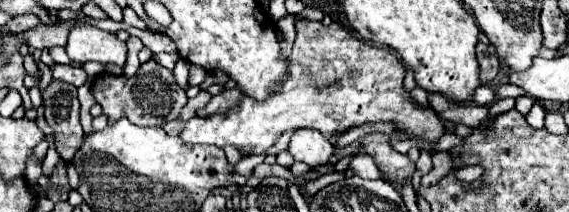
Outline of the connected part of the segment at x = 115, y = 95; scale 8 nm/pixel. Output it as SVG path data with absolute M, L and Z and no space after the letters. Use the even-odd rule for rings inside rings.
M154 59L142 63L134 77L114 77L108 73L100 73L92 85L92 91L96 101L102 105L102 111L108 115L110 123L114 123L118 117L126 117L140 127L162 127L164 123L178 117L188 101L186 91L178 87L172 71L168 71Z

